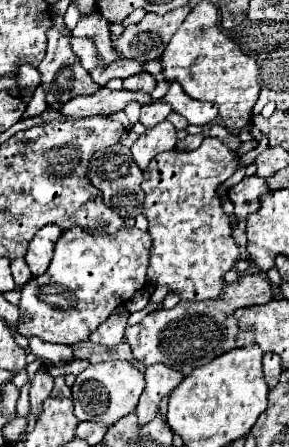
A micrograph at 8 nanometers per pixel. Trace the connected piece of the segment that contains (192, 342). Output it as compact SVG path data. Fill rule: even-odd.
M244 274L236 284L226 286L226 294L216 300L206 302L180 302L172 310L154 310L136 326L126 330L126 342L132 346L134 358L150 366L162 362L184 376L194 368L208 364L216 356L236 348L238 320L234 312L242 306L254 306L272 300L272 286L260 274ZM236 294L236 298L234 298ZM232 298L232 300L230 300Z

